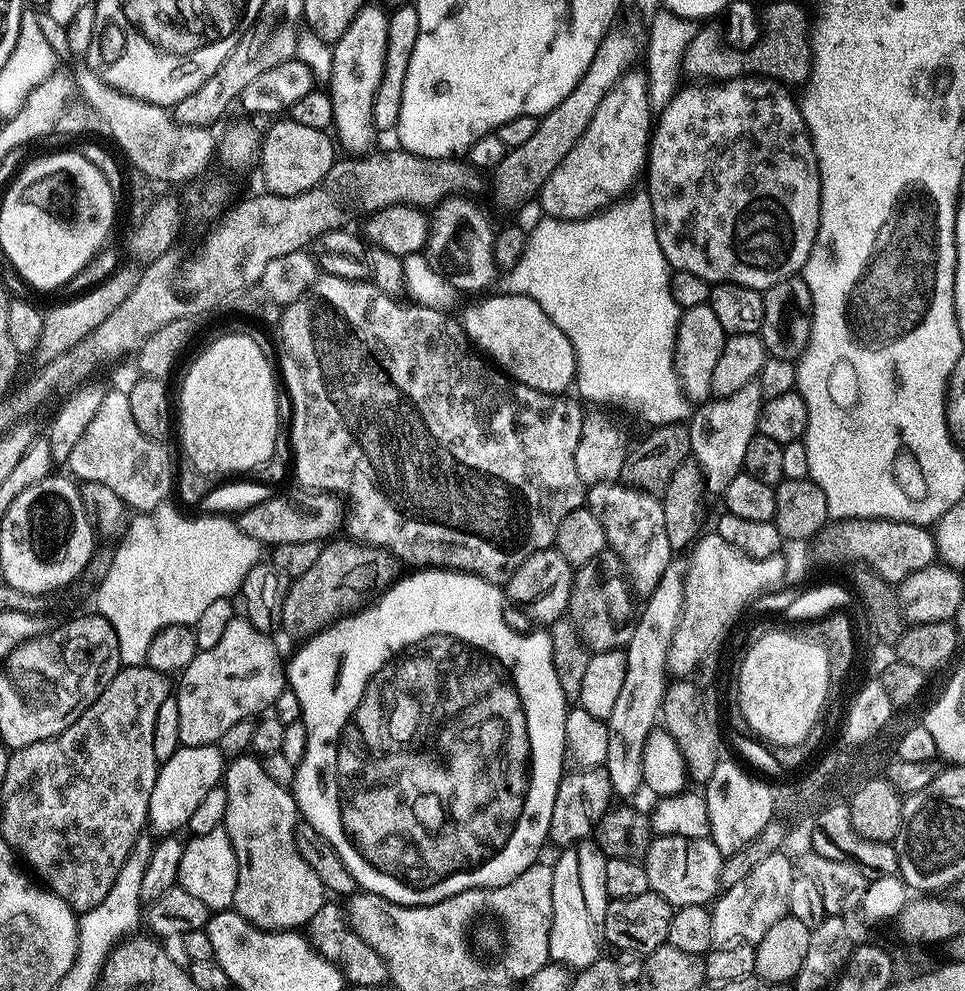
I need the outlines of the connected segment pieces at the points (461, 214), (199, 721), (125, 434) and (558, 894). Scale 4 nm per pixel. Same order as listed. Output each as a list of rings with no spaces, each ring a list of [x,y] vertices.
[[[449,198],[435,205],[430,216],[426,257],[453,289],[480,294],[496,280],[498,269],[494,256],[496,232],[468,198]]]
[[[234,618],[230,622],[230,626],[226,626],[226,631],[222,633],[222,639],[218,643],[210,650],[197,651],[194,662],[190,662],[190,666],[186,666],[186,670],[179,673],[178,680],[180,680],[180,685],[178,685],[177,688],[175,685],[174,688],[174,695],[178,702],[178,734],[180,735],[181,745],[192,747],[202,746],[203,744],[216,744],[230,726],[248,717],[255,717],[257,714],[263,713],[265,709],[267,709],[264,708],[267,704],[268,707],[275,705],[278,694],[286,691],[286,670],[282,665],[282,660],[280,664],[280,656],[276,653],[276,644],[272,639],[273,637],[269,635],[269,633],[259,632],[247,618]]]
[[[108,390],[90,426],[71,451],[66,468],[77,481],[102,483],[114,490],[129,509],[147,514],[165,503],[169,499],[168,491],[174,488],[174,460],[172,464],[164,446],[138,430],[127,391]]]
[[[595,843],[583,846],[568,846],[551,865],[554,876],[554,918],[550,926],[550,957],[555,963],[564,965],[569,970],[588,968],[602,955],[602,924],[592,913],[588,905],[588,896],[584,893],[584,864],[591,860],[599,861],[602,853]]]

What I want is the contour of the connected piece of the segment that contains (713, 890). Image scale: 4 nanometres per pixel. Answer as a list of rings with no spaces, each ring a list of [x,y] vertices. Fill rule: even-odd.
[[[656,836],[642,863],[649,889],[666,898],[666,902],[670,902],[677,909],[695,904],[711,905],[721,891],[720,875],[724,866],[724,856],[711,838],[703,840]]]

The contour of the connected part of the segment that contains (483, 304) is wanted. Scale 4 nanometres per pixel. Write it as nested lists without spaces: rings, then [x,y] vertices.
[[[485,295],[483,298],[473,299],[476,301],[466,305],[464,313],[459,313],[458,319],[469,341],[495,367],[507,373],[515,383],[525,384],[534,390],[553,394],[567,393],[567,388],[571,389],[576,379],[576,355],[574,346],[570,346],[570,338],[566,338],[566,334],[562,334],[562,330],[558,330],[558,326],[554,326],[554,322],[550,322],[546,310],[542,310],[542,306],[538,306],[538,302],[525,296],[499,295]]]

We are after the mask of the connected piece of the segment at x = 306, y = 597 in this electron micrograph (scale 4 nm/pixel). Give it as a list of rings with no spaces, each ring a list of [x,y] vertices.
[[[347,538],[335,540],[321,547],[318,559],[314,566],[310,566],[310,570],[306,570],[306,574],[302,574],[287,585],[282,602],[280,628],[292,636],[307,638],[341,616],[349,615],[361,605],[365,599],[363,596],[379,580],[389,579],[388,572],[384,569],[389,557],[384,549],[371,548],[368,544],[357,544],[355,540]]]

